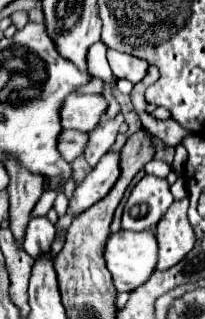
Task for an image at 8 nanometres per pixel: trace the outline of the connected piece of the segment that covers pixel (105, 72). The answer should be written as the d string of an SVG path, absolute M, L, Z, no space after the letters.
M101 40L93 44L87 53L87 64L89 72L104 81L102 95L108 101L108 109L105 114L109 118L114 118L119 113L120 106L113 95L112 71L106 57L107 49Z

